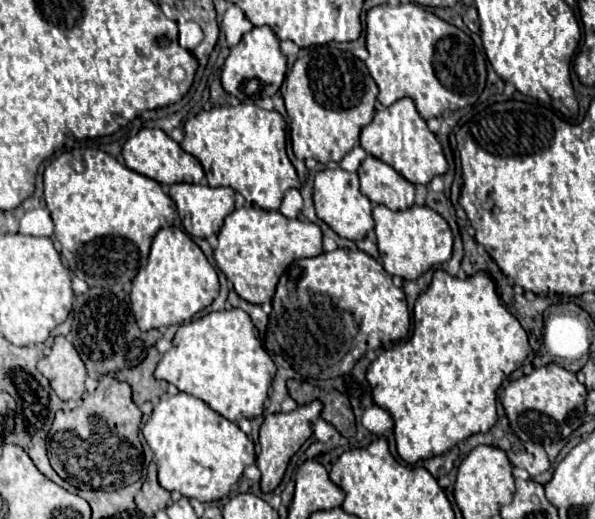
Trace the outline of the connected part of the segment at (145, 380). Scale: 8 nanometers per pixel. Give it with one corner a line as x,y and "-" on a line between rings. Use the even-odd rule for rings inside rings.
152,347
146,359
138,367
122,369
116,373
118,381
126,381
132,387
136,405
142,405
146,401
156,401
166,393
168,383
154,379
154,369
158,361
160,361
160,353
156,351
156,347

